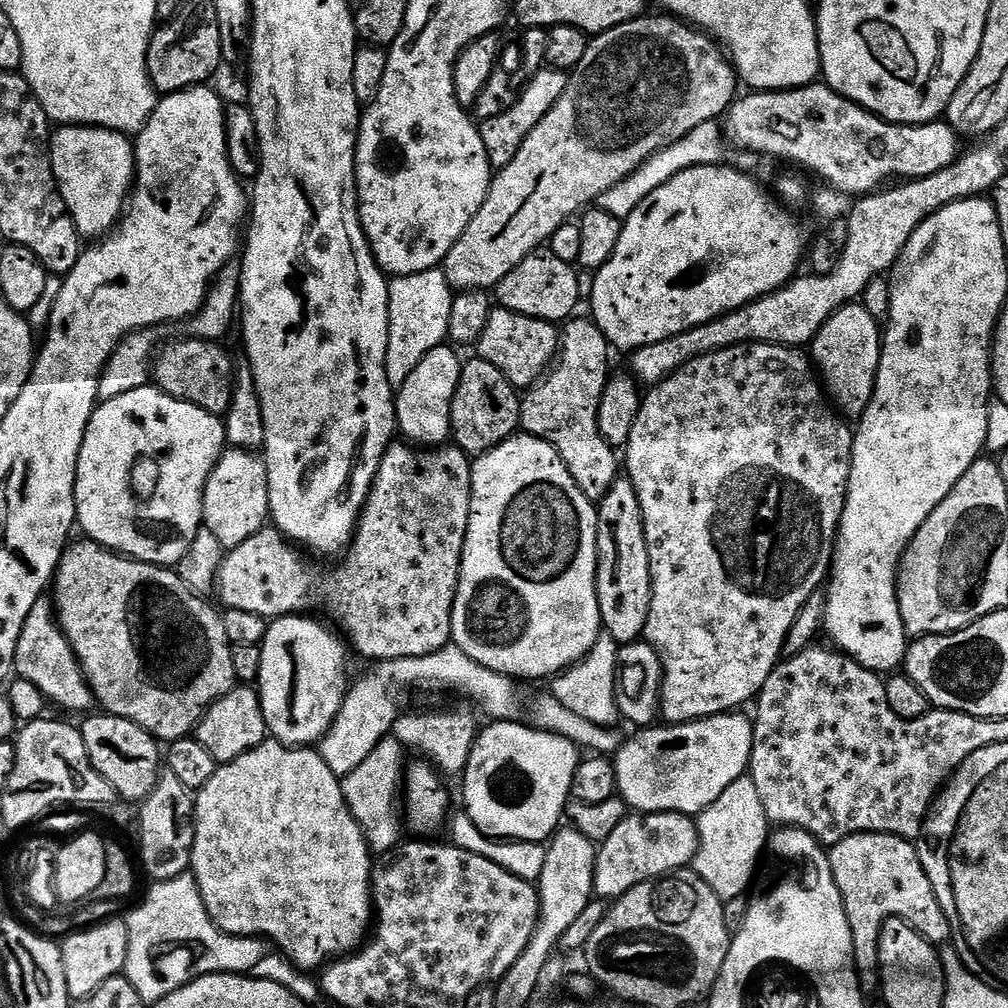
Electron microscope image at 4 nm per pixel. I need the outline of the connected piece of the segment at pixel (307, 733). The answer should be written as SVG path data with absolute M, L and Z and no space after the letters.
M297 614L273 619L260 649L260 705L269 733L281 744L289 746L312 746L319 742L340 713L350 687L350 652L345 641L339 635L332 636L330 629L323 628L308 616L311 615Z

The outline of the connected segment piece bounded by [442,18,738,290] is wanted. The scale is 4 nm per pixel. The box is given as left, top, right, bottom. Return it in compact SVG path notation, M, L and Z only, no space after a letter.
M667 18L668 20L644 19L629 20L626 24L619 24L617 28L611 28L609 32L593 35L589 39L586 58L582 58L580 63L582 69L579 73L579 75L581 74L580 80L573 79L569 83L568 88L562 94L562 98L558 98L558 102L550 110L550 114L546 114L546 118L542 118L542 122L538 122L538 126L534 126L534 130L530 130L526 142L522 142L518 154L505 168L499 169L498 175L488 188L488 196L482 202L478 214L473 216L472 221L466 226L462 238L458 238L458 242L450 250L448 257L445 258L442 271L453 289L495 289L496 285L502 282L502 278L506 278L506 274L510 274L510 270L514 270L514 266L518 266L518 262L522 262L527 256L533 255L539 249L536 248L539 244L547 245L551 241L552 235L563 224L569 223L577 214L583 213L589 206L595 205L600 196L606 194L606 190L618 186L618 182L622 182L627 176L638 171L657 152L678 142L683 136L690 134L695 127L723 117L728 109L732 107L738 96L738 91L736 92L738 73L731 59L718 47L717 41L711 35L705 34L703 31L697 30L676 18Z

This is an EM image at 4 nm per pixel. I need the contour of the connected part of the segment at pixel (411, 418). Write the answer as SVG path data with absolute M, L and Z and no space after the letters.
M441 346L430 350L430 354L426 354L422 358L422 362L418 362L418 366L414 366L414 370L410 374L410 378L406 378L406 382L399 385L396 397L396 423L401 433L405 432L407 439L416 446L440 446L451 437L452 434L452 399L456 393L456 387L460 381L460 370L462 367L462 359L456 352L457 349L452 346Z

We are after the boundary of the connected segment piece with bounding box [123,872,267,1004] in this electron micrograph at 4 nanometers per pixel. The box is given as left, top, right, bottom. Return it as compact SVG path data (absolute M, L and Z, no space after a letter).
M184 873L178 879L153 883L144 902L127 918L127 956L123 975L146 1004L155 1004L191 980L207 975L245 975L258 967L266 956L267 945L259 937L228 936L208 916L195 877Z

